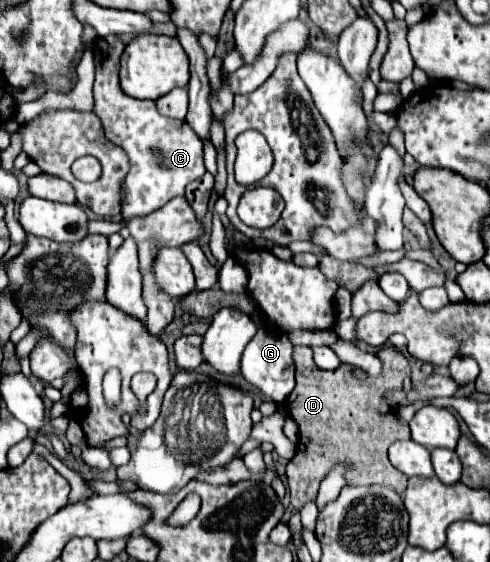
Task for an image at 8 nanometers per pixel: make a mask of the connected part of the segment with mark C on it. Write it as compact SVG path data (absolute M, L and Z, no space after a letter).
M117 36L99 38L93 46L95 56L95 108L93 112L99 116L105 138L115 146L121 146L129 156L129 172L121 186L121 214L129 216L145 216L151 210L161 208L171 200L171 194L183 196L185 186L205 174L203 166L203 142L199 136L187 126L185 120L175 120L159 114L155 102L135 100L121 90L119 84L119 58L125 50L125 44Z

